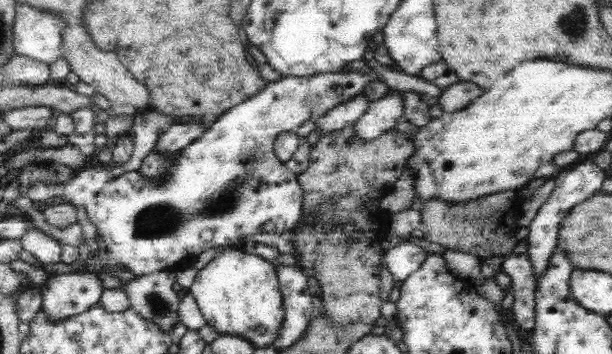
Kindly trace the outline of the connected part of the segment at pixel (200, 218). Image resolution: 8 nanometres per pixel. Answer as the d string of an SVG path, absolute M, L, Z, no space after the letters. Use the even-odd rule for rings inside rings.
M332 71L332 73L308 75L308 77L282 77L269 84L252 97L235 104L225 111L214 123L205 127L197 139L184 147L179 157L171 163L170 170L159 182L146 182L141 171L128 171L116 179L108 180L107 169L96 165L81 169L68 183L37 183L29 188L28 198L32 202L44 201L52 197L66 197L75 208L84 207L90 221L97 227L103 239L103 246L98 251L90 251L83 265L78 270L64 275L51 275L46 285L40 290L41 309L50 321L60 321L98 305L103 292L100 274L128 271L136 277L160 271L174 272L191 267L200 253L216 247L239 249L252 255L259 255L268 260L272 266L277 265L277 258L282 255L276 248L265 243L248 239L256 233L282 233L291 230L299 223L303 214L303 191L297 183L297 175L286 169L285 163L277 159L273 151L276 136L293 132L306 121L318 119L326 111L342 102L362 93L364 88L376 82L377 73L367 71Z

